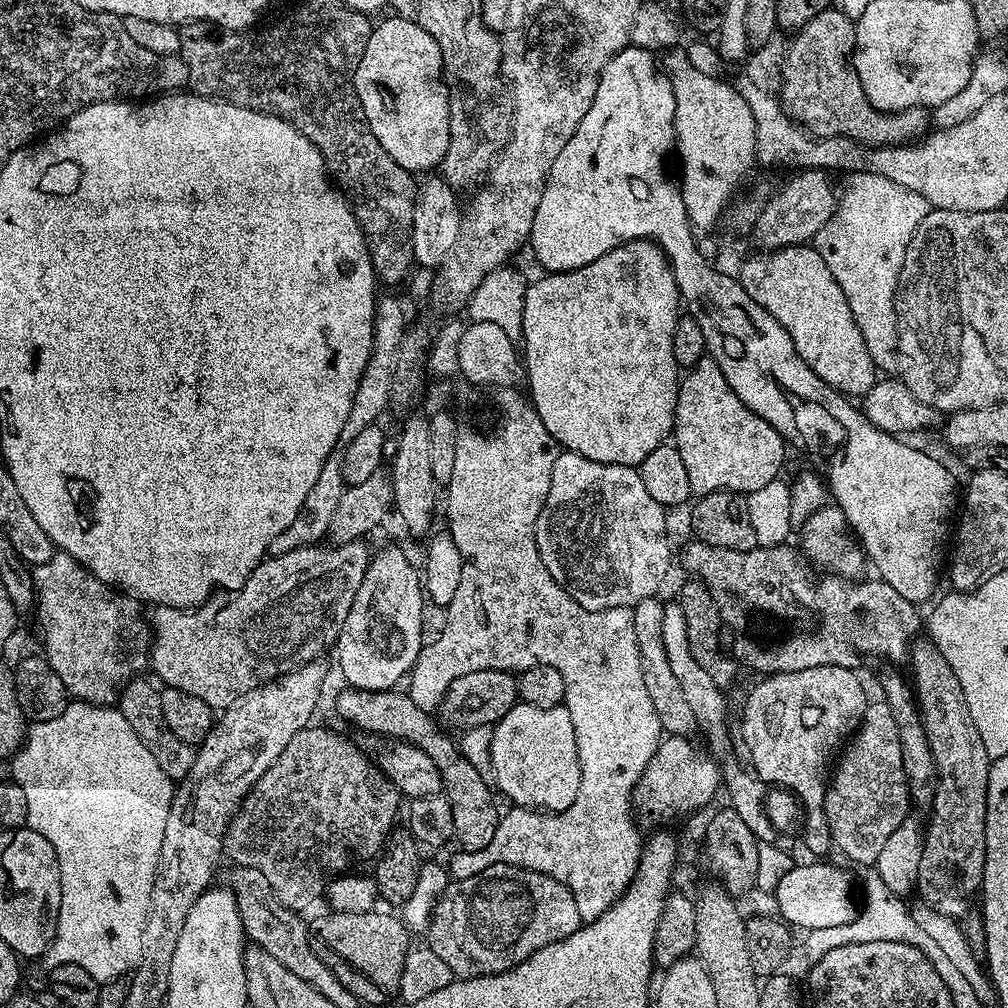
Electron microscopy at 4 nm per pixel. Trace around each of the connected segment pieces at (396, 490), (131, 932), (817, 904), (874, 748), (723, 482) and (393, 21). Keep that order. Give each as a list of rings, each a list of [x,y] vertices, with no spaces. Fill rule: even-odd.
[[[412,416],[404,424],[404,429],[400,432],[400,437],[396,440],[396,453],[391,453],[390,475],[392,478],[392,502],[395,515],[400,515],[400,520],[416,536],[427,537],[433,531],[432,515],[436,512],[436,491],[438,485],[434,478],[434,470],[430,470],[430,430],[428,429],[429,417]]]
[[[70,702],[58,718],[39,721],[38,728],[40,768],[34,769],[26,779],[26,806],[29,813],[40,812],[39,831],[54,846],[60,867],[62,906],[51,955],[60,956],[56,957],[59,963],[82,966],[86,974],[101,982],[128,976],[146,956],[146,918],[174,782],[154,762],[154,754],[142,746],[142,738],[134,734],[119,707]]]
[[[812,862],[816,864],[797,863],[778,882],[774,899],[775,911],[779,913],[785,924],[797,929],[811,930],[826,926],[842,926],[856,918],[858,904],[852,901],[852,880],[840,868],[828,862]],[[797,924],[797,925],[796,925]]]
[[[876,698],[866,706],[859,728],[839,753],[838,763],[830,776],[824,809],[832,843],[854,863],[875,865],[878,854],[882,854],[882,846],[886,846],[894,830],[909,819],[908,808],[908,779],[902,762],[898,726],[890,706]]]
[[[705,354],[696,365],[683,373],[680,389],[678,390],[678,398],[676,399],[676,423],[674,425],[674,447],[678,450],[678,454],[682,454],[682,463],[686,465],[686,474],[690,478],[690,486],[693,493],[697,497],[705,496],[711,492],[739,492],[747,494],[752,491],[760,490],[767,483],[775,481],[781,474],[780,467],[784,464],[784,448],[786,449],[786,441],[780,437],[778,430],[774,430],[774,426],[770,426],[770,422],[766,422],[762,418],[758,418],[758,414],[754,414],[754,410],[750,410],[738,398],[738,394],[734,394],[734,390],[730,390],[730,382],[726,382],[726,378],[722,374],[722,370],[718,370],[718,362],[714,362],[711,356]]]
[[[395,14],[389,15],[389,17],[389,20],[384,20],[381,24],[377,23],[373,27],[370,38],[366,42],[366,50],[362,50],[362,58],[358,62],[356,72],[352,76],[352,84],[356,87],[356,97],[360,99],[360,109],[364,111],[364,120],[370,126],[374,138],[378,138],[382,150],[386,150],[386,154],[390,154],[390,158],[394,158],[394,162],[398,162],[398,166],[402,166],[407,172],[428,174],[443,165],[444,155],[449,146],[448,90],[444,87],[442,79],[444,67],[441,64],[441,54],[438,50],[438,44],[434,42],[434,38],[430,38],[430,34],[426,34],[426,30],[422,30],[422,26],[418,26],[414,22],[410,22],[406,18]]]

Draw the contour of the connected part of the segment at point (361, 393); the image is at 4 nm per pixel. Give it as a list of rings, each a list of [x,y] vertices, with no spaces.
[[[371,371],[362,374],[360,385],[354,394],[354,406],[350,406],[350,418],[346,418],[346,426],[342,426],[342,434],[338,434],[338,442],[334,450],[330,450],[330,458],[326,458],[326,463],[318,474],[318,482],[314,482],[310,494],[306,494],[306,502],[302,502],[298,518],[294,518],[294,522],[290,522],[290,526],[286,526],[286,530],[282,530],[282,534],[278,534],[274,542],[270,542],[268,550],[271,555],[286,554],[295,548],[310,548],[319,545],[327,537],[330,518],[334,518],[334,509],[338,507],[338,501],[342,498],[346,487],[342,478],[342,458],[346,454],[346,446],[350,446],[350,442],[358,438],[358,430],[381,419],[379,410],[372,408],[372,375]]]

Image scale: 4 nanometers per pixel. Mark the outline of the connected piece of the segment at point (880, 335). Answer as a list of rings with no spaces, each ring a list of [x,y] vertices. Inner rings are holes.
[[[854,172],[847,177],[848,185],[844,192],[839,193],[836,201],[836,212],[818,230],[814,247],[818,254],[825,259],[830,273],[842,288],[849,303],[853,318],[856,319],[858,330],[861,331],[866,349],[870,352],[877,369],[884,370],[897,363],[898,353],[898,326],[896,325],[896,311],[894,310],[894,298],[896,296],[896,279],[900,277],[900,271],[906,258],[906,250],[910,246],[912,232],[926,218],[930,205],[922,194],[914,190],[906,190],[906,186],[898,186],[898,182],[890,182],[890,178],[882,178],[882,174],[870,174],[869,172]]]

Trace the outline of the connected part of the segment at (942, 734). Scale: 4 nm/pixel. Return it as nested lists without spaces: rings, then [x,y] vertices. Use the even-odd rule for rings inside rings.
[[[920,638],[911,645],[912,676],[910,683],[916,697],[916,707],[920,720],[924,723],[926,738],[930,742],[930,754],[936,767],[936,792],[932,795],[932,803],[928,816],[928,824],[924,828],[924,845],[922,846],[922,862],[918,865],[918,878],[915,891],[920,892],[919,899],[929,904],[938,914],[951,918],[960,918],[969,911],[968,899],[981,891],[986,866],[986,794],[988,793],[988,770],[990,758],[986,754],[986,746],[982,746],[982,737],[978,735],[978,726],[974,726],[974,718],[970,718],[970,710],[966,710],[966,698],[962,698],[962,686],[958,686],[958,678],[954,670],[950,670],[950,662],[942,658],[938,646],[931,639]]]

